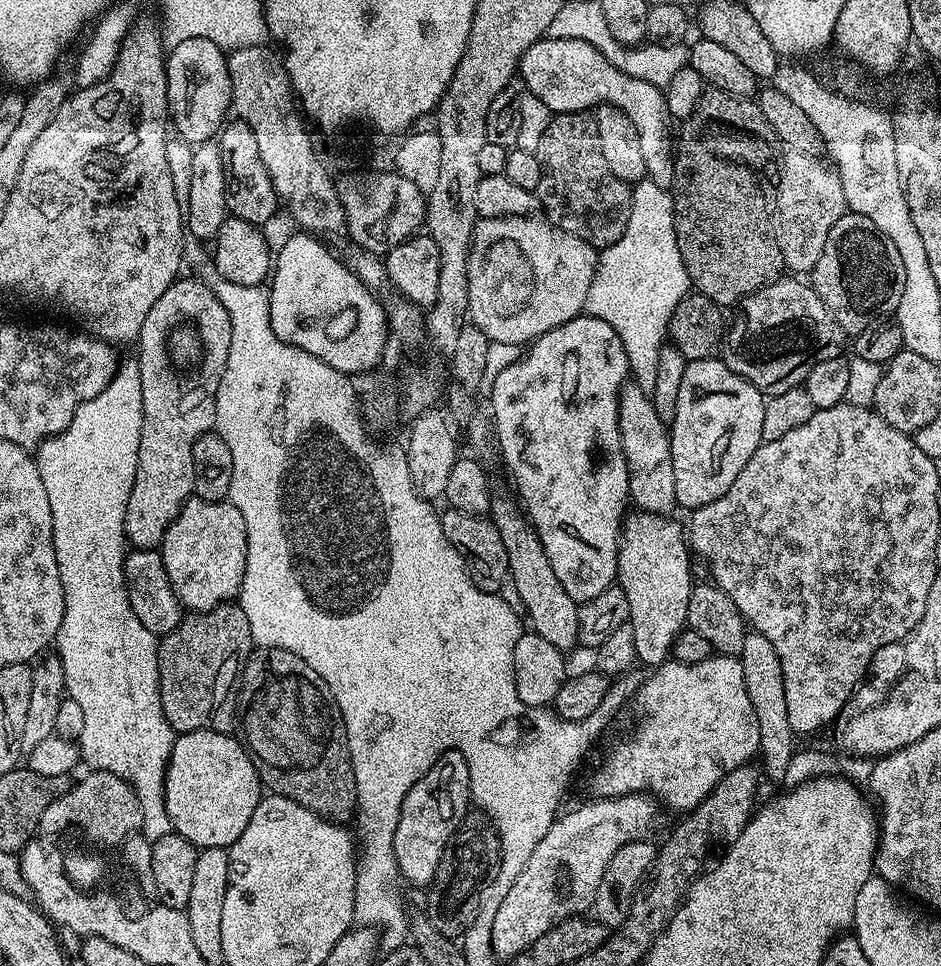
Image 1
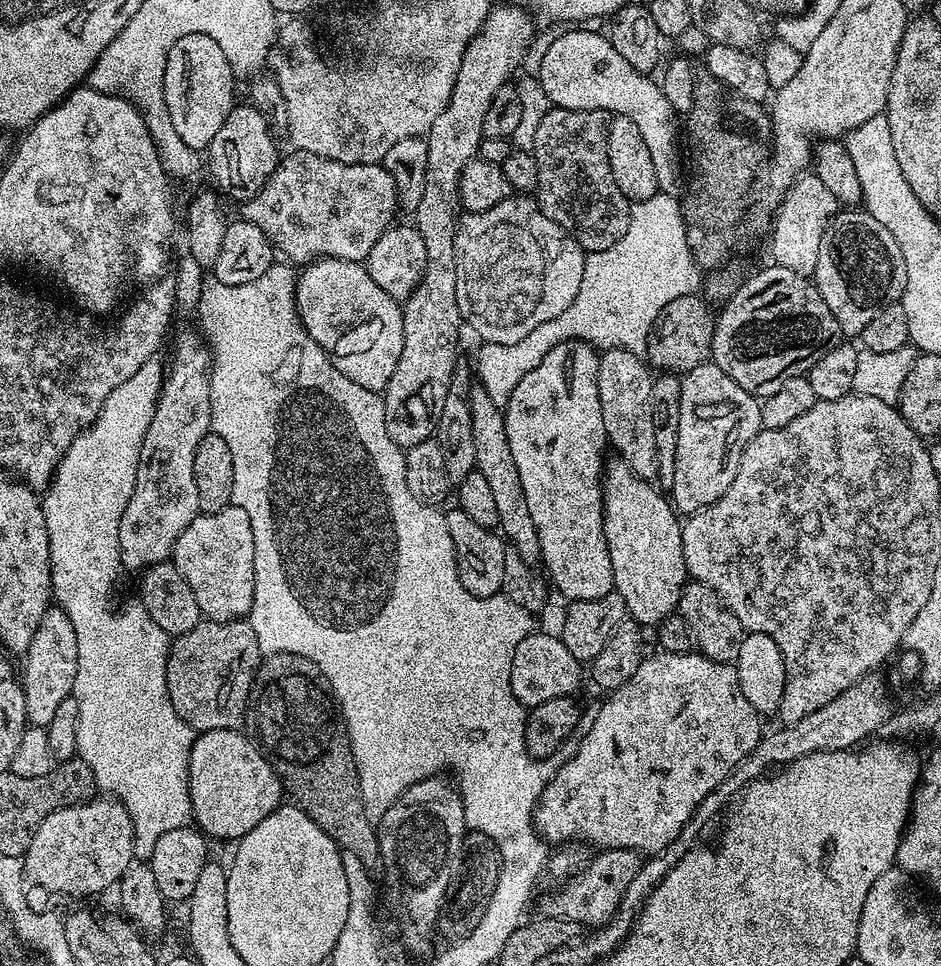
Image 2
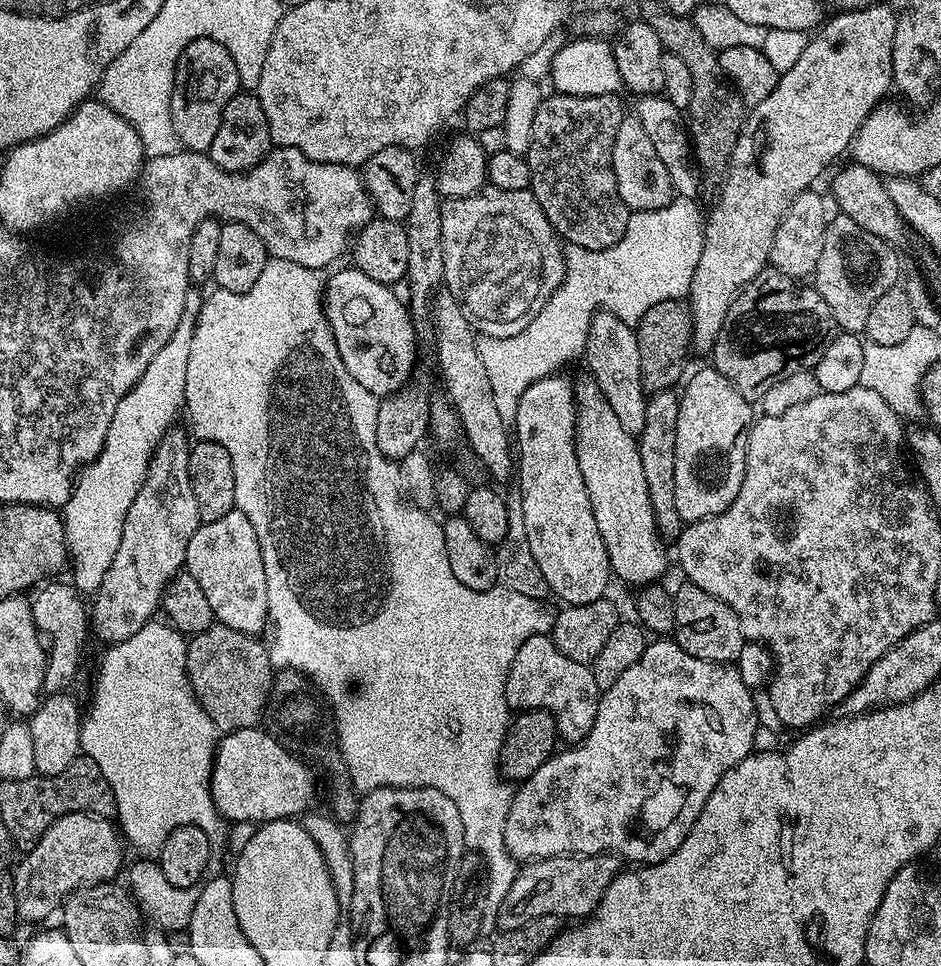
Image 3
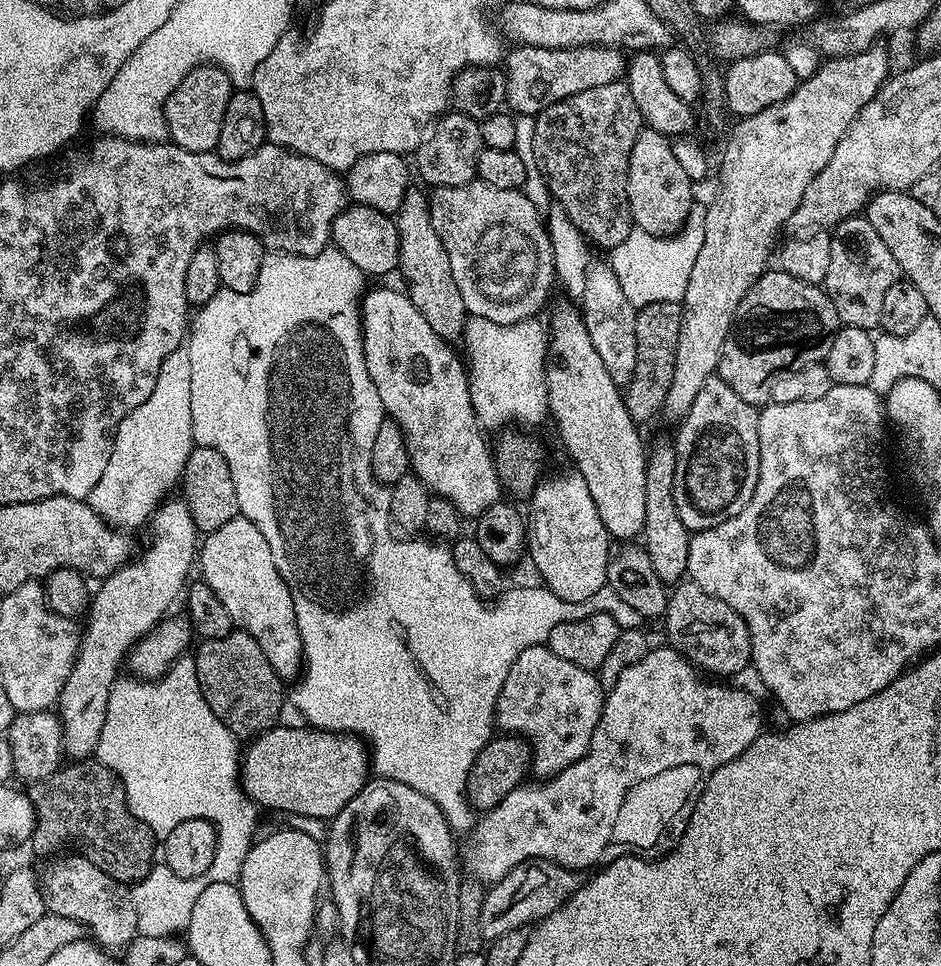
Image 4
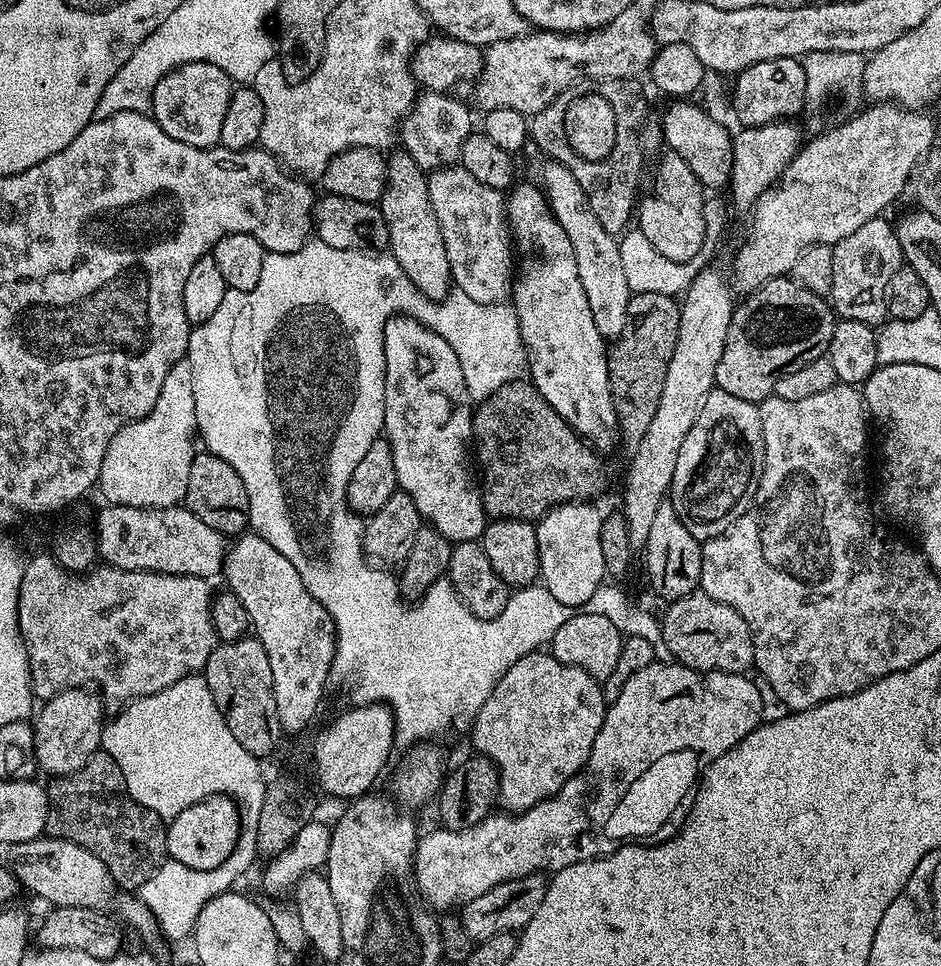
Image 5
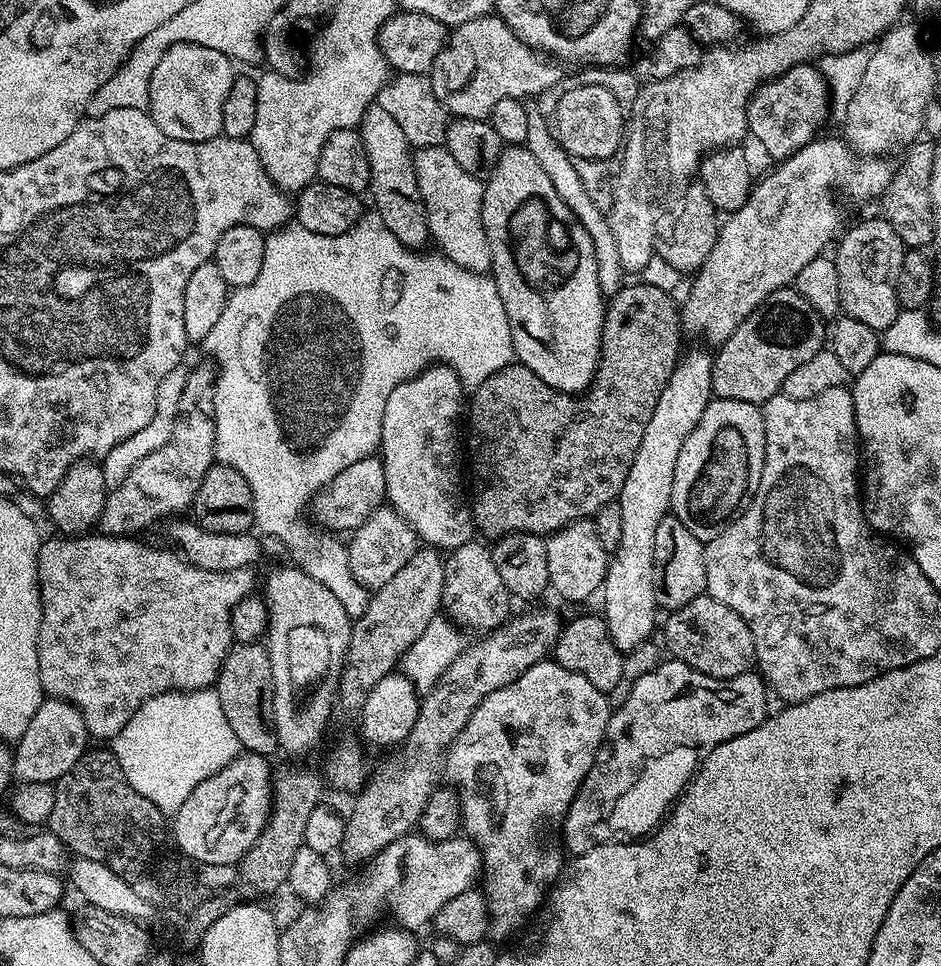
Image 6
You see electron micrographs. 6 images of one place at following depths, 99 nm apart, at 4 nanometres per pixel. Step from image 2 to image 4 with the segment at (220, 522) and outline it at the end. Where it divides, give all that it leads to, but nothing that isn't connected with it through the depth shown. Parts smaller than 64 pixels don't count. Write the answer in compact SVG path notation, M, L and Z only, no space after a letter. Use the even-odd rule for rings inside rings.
M241 515L226 522L226 526L218 526L199 545L198 572L199 568L204 575L201 576L203 583L218 594L218 602L226 606L233 625L262 646L262 654L270 658L270 666L274 666L277 674L282 678L299 677L305 650L296 625L298 614L294 610L292 591L282 574L278 574L274 554L270 554L270 545L262 538L262 530Z

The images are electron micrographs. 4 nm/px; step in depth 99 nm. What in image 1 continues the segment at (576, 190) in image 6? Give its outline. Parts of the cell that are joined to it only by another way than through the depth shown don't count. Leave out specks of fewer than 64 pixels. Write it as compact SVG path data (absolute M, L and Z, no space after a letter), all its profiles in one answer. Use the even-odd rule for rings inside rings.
M635 382L625 383L618 393L618 430L622 438L622 454L626 458L628 467L628 494L631 503L641 512L653 512L656 516L667 517L671 508L677 507L674 494L674 462L670 454L670 432L665 421L658 418L658 414L652 409L649 393L640 389Z

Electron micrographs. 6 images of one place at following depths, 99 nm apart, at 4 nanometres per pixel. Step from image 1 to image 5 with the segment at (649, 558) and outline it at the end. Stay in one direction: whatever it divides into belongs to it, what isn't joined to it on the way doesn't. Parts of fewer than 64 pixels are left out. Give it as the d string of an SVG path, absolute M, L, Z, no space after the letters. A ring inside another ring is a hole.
M520 184L507 193L506 196L506 219L508 222L508 231L511 235L515 251L518 253L518 275L512 281L512 295L510 297L511 307L516 309L516 317L520 323L520 333L524 348L528 351L528 371L530 382L542 394L546 402L564 419L569 426L576 431L576 435L581 440L587 442L597 453L605 454L611 450L615 444L618 444L618 429L616 426L616 404L612 400L612 383L608 377L608 350L604 336L598 334L598 326L594 326L594 314L590 314L590 302L586 302L586 290L582 290L582 282L578 278L578 258L574 256L574 246L570 244L570 238L566 236L566 230L558 224L552 213L552 207L548 204L548 198L544 193L543 187L536 184Z

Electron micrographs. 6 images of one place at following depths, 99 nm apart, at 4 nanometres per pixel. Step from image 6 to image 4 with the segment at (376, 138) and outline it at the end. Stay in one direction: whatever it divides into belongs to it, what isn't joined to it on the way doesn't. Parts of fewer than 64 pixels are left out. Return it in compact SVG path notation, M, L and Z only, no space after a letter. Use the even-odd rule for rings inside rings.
M412 186L409 187L402 206L394 214L400 239L398 272L399 275L404 275L404 280L408 283L406 294L414 302L418 314L422 314L426 322L430 322L430 330L452 342L455 341L455 336L456 339L463 337L468 311L462 302L458 282L454 282L454 274L450 274L450 257L442 246L442 238L438 238L438 230L434 230L429 203L429 197L423 196L416 186Z

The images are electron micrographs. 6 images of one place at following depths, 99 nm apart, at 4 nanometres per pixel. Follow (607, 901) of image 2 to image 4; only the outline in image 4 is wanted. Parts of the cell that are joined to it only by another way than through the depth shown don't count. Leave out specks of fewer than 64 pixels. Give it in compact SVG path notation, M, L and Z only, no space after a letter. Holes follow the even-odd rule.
M528 860L514 866L510 874L506 874L484 893L480 925L485 941L491 942L502 934L510 934L510 930L518 930L533 922L545 920L579 890L581 883L582 876L579 871L564 868L549 860Z

